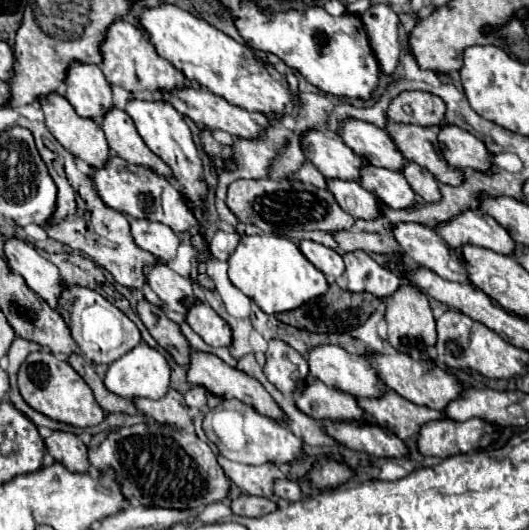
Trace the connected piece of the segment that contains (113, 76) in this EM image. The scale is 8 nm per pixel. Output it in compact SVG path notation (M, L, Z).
M115 20L107 28L105 38L99 44L99 52L103 56L101 70L113 86L121 86L121 88L137 92L137 94L151 92L153 98L159 98L159 90L173 90L177 86L193 84L179 70L173 70L173 66L169 66L169 62L165 62L163 58L157 58L157 52L153 50L153 46L149 46L149 42L145 42L145 38L141 38L141 30L125 20Z

